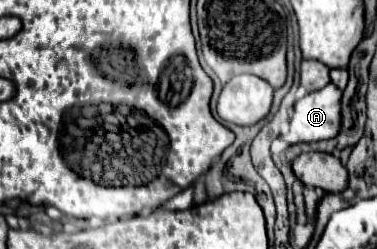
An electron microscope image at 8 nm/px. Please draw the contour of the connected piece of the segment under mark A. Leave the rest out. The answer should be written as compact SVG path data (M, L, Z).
M328 84L318 92L310 92L296 102L290 120L290 132L280 136L286 144L330 140L340 132L340 98L342 92Z

